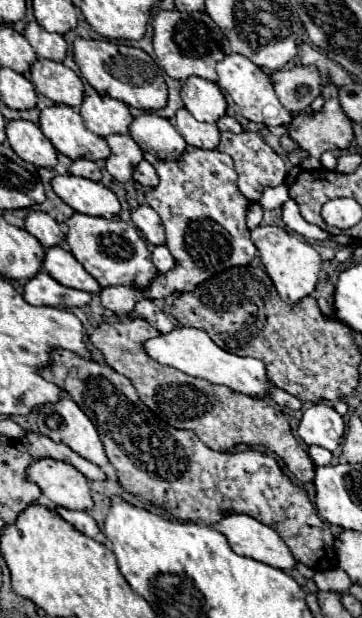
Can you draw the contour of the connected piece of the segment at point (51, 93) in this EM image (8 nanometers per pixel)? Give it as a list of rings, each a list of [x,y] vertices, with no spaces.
[[[42,57],[36,59],[30,67],[30,81],[40,95],[52,99],[54,103],[80,107],[84,99],[84,85],[80,77],[58,61]]]

